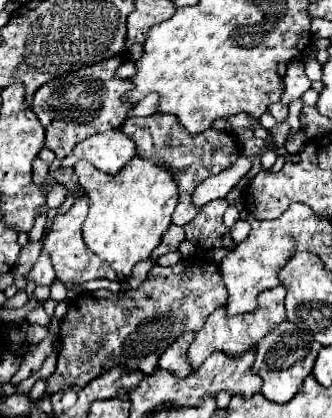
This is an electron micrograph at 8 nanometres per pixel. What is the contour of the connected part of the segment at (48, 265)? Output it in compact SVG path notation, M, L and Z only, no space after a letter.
M41 252L37 264L35 264L33 270L29 272L29 280L35 280L37 284L51 284L51 282L55 280L53 262L49 260L49 256L45 256L45 252Z

